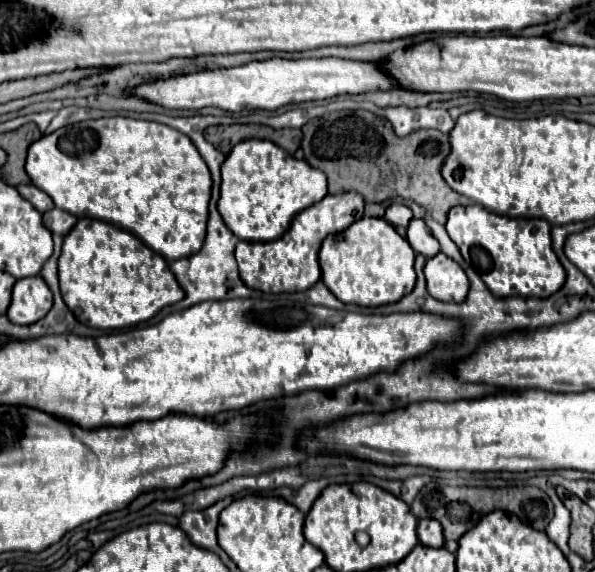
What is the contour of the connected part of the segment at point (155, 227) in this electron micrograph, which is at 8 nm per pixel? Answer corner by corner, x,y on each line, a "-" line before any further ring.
106,117
66,125
28,147
26,171
32,183
52,197
56,207
78,219
98,219
126,229
168,261
190,257
204,245
212,197
210,171
196,147
192,147
192,141
168,125
128,117

